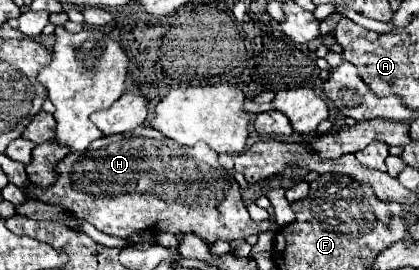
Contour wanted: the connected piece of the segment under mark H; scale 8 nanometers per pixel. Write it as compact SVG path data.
M136 127L126 135L110 135L92 141L86 151L68 153L58 167L54 167L58 179L50 187L38 187L26 181L26 197L42 203L54 203L74 211L74 215L92 223L98 231L130 239L132 233L150 229L154 233L196 233L202 241L214 243L216 239L234 241L246 239L250 235L260 235L262 231L276 233L280 227L274 221L256 223L250 219L246 205L240 197L240 185L234 177L222 169L218 155L202 143L194 147L182 147L162 135L152 127Z

